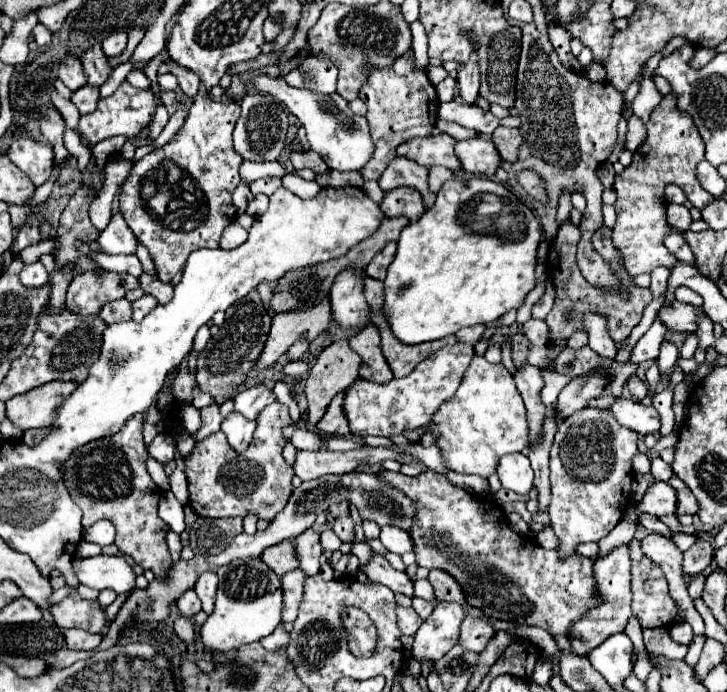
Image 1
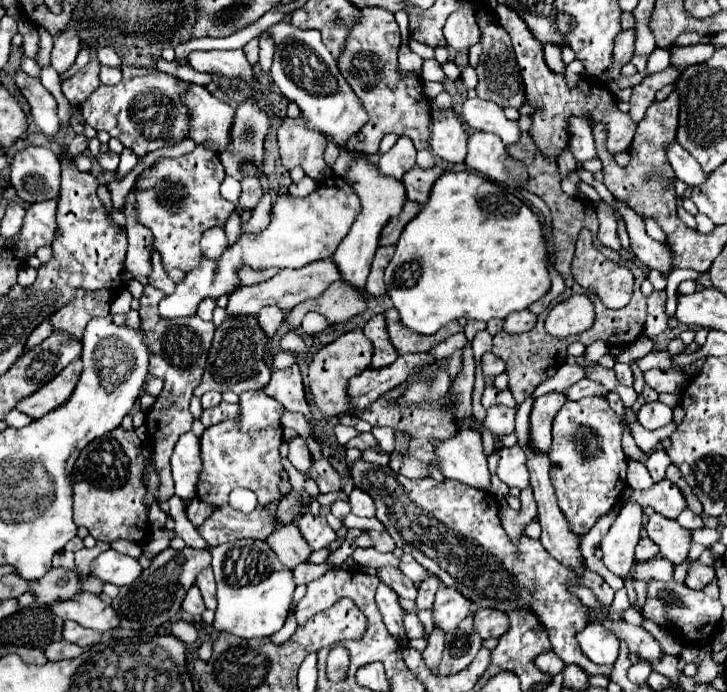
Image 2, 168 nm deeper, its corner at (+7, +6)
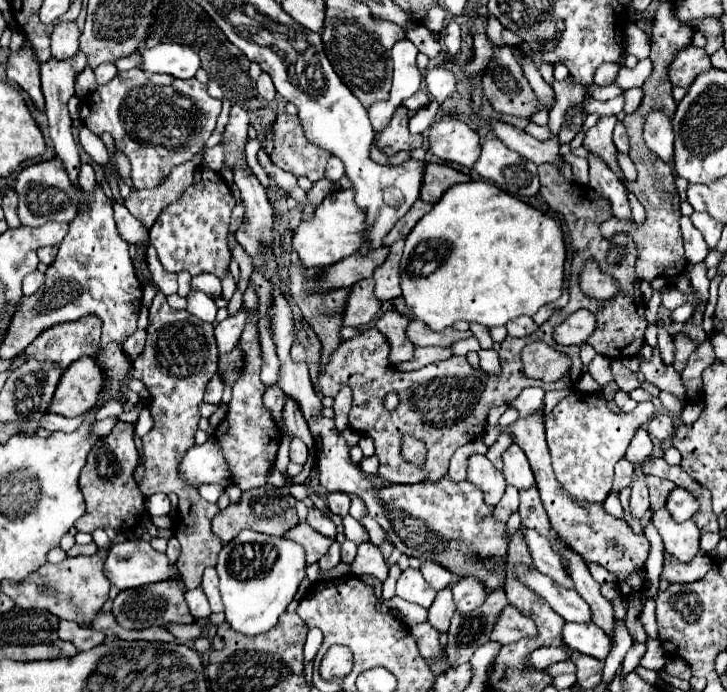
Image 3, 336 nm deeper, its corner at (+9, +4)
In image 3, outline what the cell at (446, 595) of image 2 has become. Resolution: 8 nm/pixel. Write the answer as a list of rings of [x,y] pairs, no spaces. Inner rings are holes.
[[[465,577],[459,583],[451,587],[453,591],[453,603],[459,613],[469,613],[475,611],[487,597],[485,587],[475,579],[475,577]]]

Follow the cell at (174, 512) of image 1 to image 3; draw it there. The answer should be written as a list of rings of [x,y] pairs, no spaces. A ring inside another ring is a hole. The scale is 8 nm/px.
[[[155,493],[147,499],[147,511],[149,515],[169,515],[171,511],[171,503],[169,503],[169,497],[167,495],[161,495],[161,493]]]

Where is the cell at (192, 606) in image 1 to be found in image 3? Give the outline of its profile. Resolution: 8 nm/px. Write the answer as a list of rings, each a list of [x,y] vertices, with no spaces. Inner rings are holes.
[[[201,587],[187,591],[187,593],[185,593],[185,601],[187,601],[189,611],[191,611],[191,615],[193,615],[195,619],[201,619],[201,617],[209,617],[209,615],[211,615],[207,597],[205,597],[205,593],[203,593]]]

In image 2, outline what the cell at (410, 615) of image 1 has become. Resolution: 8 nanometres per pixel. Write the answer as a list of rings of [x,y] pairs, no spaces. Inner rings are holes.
[[[415,613],[405,615],[405,633],[409,639],[423,639],[425,637],[425,627]]]

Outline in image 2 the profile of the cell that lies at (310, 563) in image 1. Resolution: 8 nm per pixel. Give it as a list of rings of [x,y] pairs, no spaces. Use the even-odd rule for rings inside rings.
[[[303,515],[299,519],[299,529],[305,537],[305,541],[309,541],[309,545],[313,549],[323,549],[327,547],[331,541],[335,541],[335,531],[327,525],[325,517],[319,517],[319,515]]]

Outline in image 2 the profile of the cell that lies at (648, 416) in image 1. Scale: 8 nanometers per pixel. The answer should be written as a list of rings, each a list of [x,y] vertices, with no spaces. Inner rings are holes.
[[[655,401],[655,403],[645,403],[637,411],[637,419],[645,429],[653,431],[653,429],[659,429],[659,427],[665,427],[673,419],[673,413],[671,413],[671,407]]]

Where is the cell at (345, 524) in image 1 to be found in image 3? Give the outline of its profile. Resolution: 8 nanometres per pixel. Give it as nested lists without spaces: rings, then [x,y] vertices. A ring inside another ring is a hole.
[[[329,493],[327,495],[327,507],[335,515],[345,517],[349,513],[349,495],[345,495],[345,493]]]

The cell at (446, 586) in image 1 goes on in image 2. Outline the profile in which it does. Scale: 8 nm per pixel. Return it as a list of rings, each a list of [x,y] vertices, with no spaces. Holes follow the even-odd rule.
[[[411,561],[411,563],[401,563],[399,567],[401,567],[401,571],[403,571],[411,581],[415,581],[415,583],[421,583],[423,577],[429,577],[429,573],[427,573],[421,565],[417,565],[415,561]]]

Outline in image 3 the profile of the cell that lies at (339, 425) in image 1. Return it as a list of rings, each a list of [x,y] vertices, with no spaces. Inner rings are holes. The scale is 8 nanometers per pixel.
[[[417,347],[415,353],[413,353],[413,359],[405,361],[405,363],[399,363],[395,369],[397,371],[415,371],[415,369],[421,369],[429,363],[435,363],[435,361],[445,361],[447,357],[451,357],[451,349],[449,347]]]

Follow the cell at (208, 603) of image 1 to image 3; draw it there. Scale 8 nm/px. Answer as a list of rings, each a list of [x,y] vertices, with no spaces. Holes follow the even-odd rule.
[[[213,567],[205,569],[203,573],[203,581],[201,581],[201,587],[209,599],[209,605],[211,605],[211,611],[213,613],[219,613],[223,611],[223,603],[221,603],[221,597],[219,597],[219,589],[217,589],[217,573]]]

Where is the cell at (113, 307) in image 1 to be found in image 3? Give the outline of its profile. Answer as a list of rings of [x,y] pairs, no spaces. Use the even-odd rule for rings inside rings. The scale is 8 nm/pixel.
[[[137,329],[133,335],[129,335],[129,339],[125,339],[123,347],[125,347],[125,353],[135,359],[141,351],[143,351],[143,345],[145,345],[145,331],[143,329]]]

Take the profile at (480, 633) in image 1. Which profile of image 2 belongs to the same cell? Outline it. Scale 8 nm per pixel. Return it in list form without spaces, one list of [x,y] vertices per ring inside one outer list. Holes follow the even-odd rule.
[[[479,609],[475,613],[475,631],[481,635],[481,639],[499,639],[509,631],[509,617],[499,609]]]

